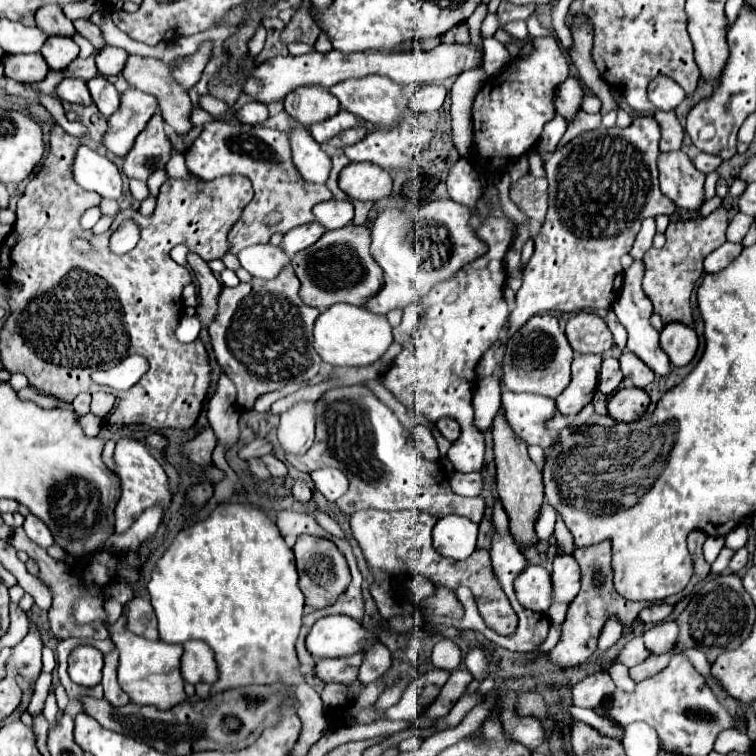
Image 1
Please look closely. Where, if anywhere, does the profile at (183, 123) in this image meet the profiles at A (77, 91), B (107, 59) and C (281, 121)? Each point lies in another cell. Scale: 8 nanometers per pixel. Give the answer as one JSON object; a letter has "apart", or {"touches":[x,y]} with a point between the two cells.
{"A":"apart","B":{"touches":[125,63]},"C":"apart"}

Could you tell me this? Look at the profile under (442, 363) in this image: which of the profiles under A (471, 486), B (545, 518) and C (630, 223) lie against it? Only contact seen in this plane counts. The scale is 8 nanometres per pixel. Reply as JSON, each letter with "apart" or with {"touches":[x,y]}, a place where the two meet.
{"A":{"touches":[466,472]},"B":"apart","C":{"touches":[508,316]}}

